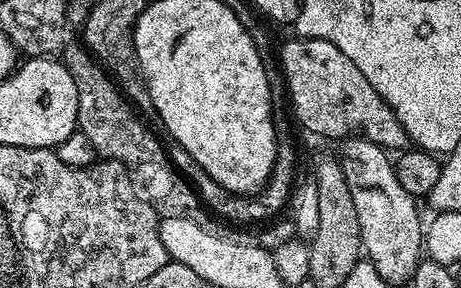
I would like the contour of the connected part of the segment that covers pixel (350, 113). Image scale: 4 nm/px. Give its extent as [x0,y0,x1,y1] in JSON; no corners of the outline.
[281,36,408,151]

